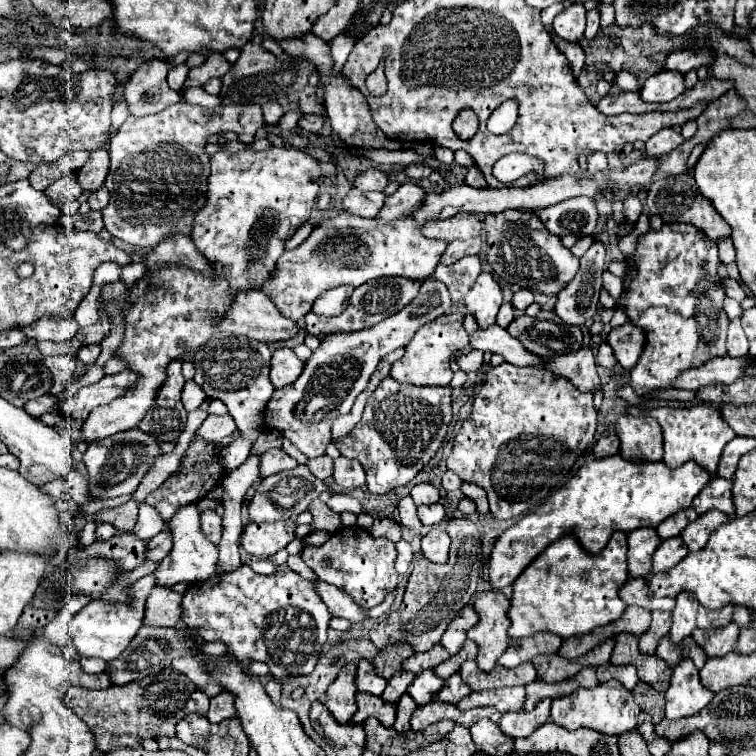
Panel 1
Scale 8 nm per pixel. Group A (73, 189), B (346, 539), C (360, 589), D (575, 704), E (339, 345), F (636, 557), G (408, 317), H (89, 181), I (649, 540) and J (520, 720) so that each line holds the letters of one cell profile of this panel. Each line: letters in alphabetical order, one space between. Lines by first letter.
A
B C
D
E G
F I
H
J

